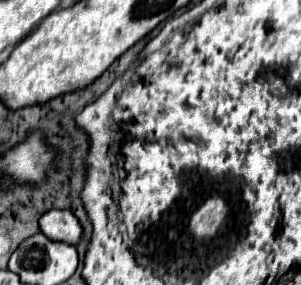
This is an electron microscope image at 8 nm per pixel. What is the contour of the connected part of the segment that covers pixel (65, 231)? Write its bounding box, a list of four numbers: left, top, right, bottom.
[40,209,82,245]

